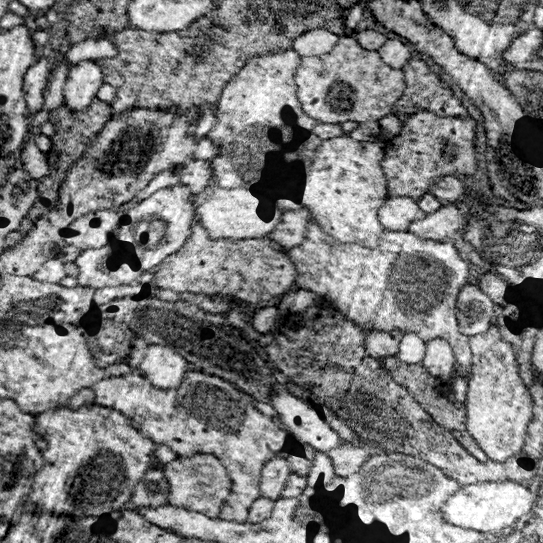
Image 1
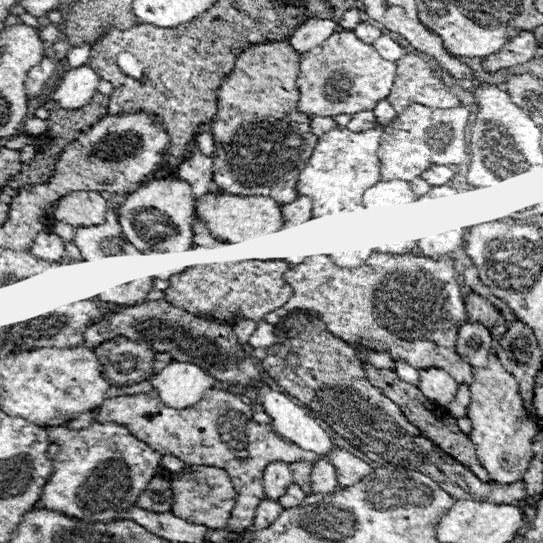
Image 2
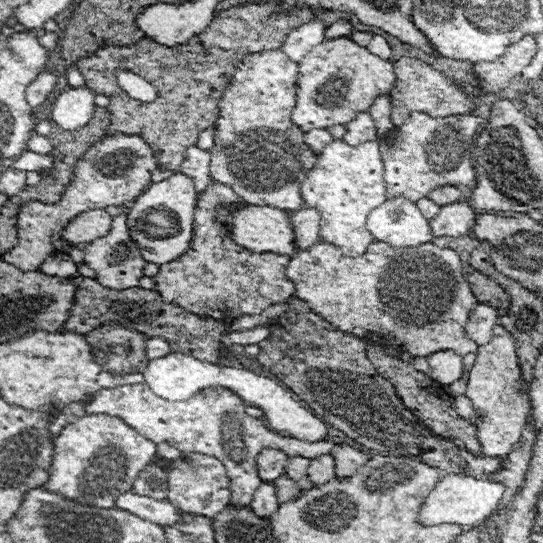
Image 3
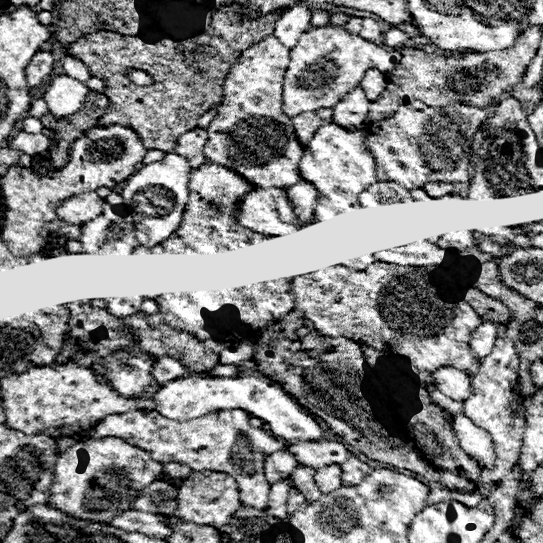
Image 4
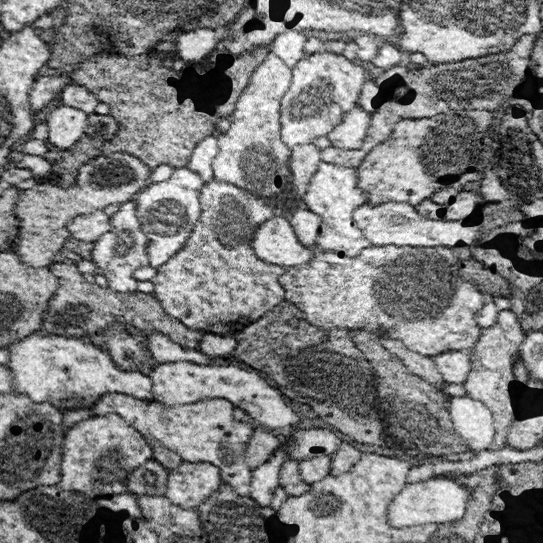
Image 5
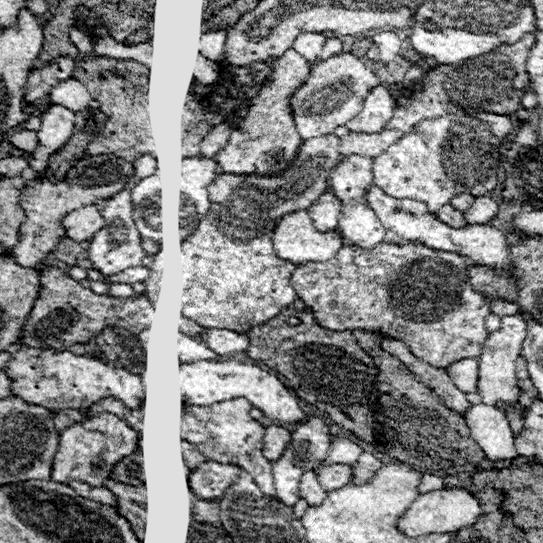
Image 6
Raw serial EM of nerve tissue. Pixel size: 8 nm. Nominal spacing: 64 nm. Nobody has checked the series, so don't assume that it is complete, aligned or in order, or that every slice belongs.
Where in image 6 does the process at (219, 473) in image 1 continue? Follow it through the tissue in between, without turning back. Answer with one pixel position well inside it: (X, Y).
(210, 482)

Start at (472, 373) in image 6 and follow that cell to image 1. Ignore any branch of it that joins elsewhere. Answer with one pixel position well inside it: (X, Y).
(439, 359)

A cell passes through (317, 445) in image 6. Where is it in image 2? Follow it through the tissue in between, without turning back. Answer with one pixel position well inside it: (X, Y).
(268, 512)

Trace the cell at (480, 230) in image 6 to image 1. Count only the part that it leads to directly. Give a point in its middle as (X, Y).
(400, 212)

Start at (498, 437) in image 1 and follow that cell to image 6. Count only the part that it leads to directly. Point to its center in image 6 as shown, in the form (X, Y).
(497, 384)

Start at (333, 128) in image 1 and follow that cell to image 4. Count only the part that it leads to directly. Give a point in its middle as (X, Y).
(306, 124)

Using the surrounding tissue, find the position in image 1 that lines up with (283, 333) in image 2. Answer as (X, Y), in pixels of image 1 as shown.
(287, 321)

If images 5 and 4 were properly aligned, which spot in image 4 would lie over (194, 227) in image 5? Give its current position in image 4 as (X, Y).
(185, 205)

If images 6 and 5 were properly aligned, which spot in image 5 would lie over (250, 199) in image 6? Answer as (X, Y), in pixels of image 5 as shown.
(239, 205)

